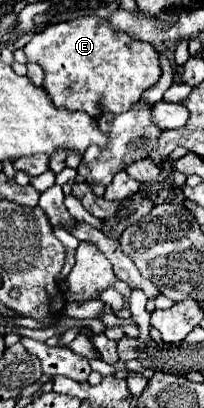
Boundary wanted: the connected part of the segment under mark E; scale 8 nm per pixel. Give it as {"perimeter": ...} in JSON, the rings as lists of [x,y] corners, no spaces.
{"perimeter":[[[78,17],[50,25],[24,45],[24,53],[30,63],[38,63],[44,69],[42,87],[56,107],[84,111],[94,119],[106,111],[128,111],[162,75],[160,57],[152,45],[116,31],[102,17]]]}

